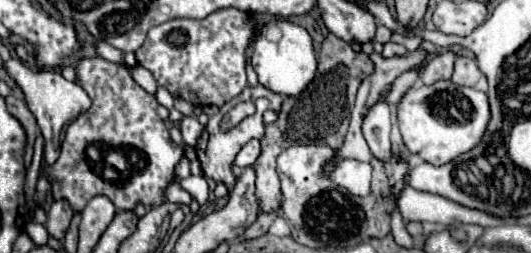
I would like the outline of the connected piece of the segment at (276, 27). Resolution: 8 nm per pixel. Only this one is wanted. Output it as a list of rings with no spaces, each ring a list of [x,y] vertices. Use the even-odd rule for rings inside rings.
[[[281,18],[281,20],[267,22],[255,36],[253,56],[251,56],[251,62],[259,76],[259,82],[277,94],[299,96],[307,88],[307,84],[315,78],[317,58],[313,50],[313,40],[305,28],[289,20]]]

